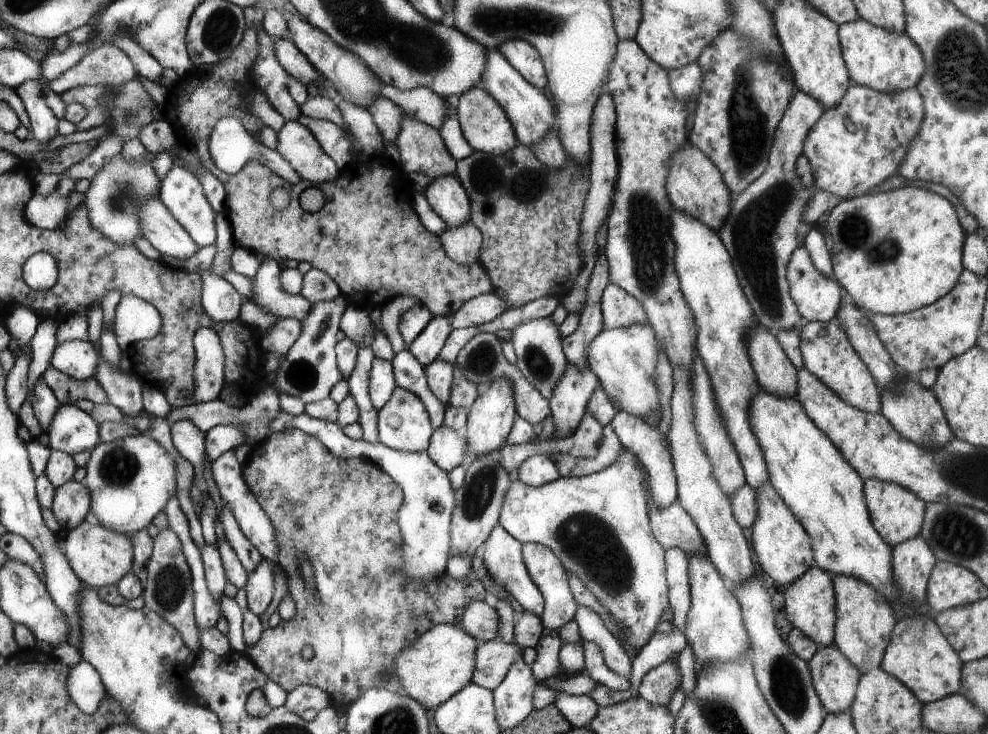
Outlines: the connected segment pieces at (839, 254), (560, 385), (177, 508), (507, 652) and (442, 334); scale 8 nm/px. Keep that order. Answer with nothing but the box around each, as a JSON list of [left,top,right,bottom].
[[823,188,967,314],[547,360,603,438],[163,494,219,632],[471,640,519,692],[405,316,453,368]]

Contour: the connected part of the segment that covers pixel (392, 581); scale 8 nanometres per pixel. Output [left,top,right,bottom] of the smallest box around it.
[243,432,487,710]

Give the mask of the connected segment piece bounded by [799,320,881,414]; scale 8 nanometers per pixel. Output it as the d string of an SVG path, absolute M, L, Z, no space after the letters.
M833 320L831 322L805 322L799 338L801 338L799 350L801 350L803 366L811 374L815 374L821 382L825 382L847 404L851 404L859 410L871 412L871 414L881 412L881 392L877 390L875 380L871 378L867 366L863 364L859 354L851 346L843 328L837 326L837 322L833 322Z

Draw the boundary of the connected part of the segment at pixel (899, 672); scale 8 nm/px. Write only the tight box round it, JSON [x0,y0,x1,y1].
[881,616,963,706]

